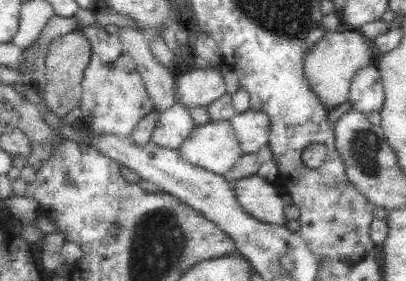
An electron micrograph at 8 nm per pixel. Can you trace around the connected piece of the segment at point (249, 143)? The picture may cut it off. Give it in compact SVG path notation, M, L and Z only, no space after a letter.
M248 109L236 113L229 121L244 155L257 153L262 146L269 144L270 119L265 112Z

